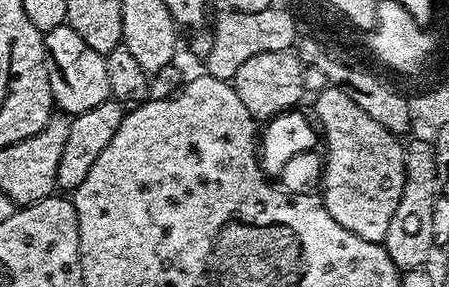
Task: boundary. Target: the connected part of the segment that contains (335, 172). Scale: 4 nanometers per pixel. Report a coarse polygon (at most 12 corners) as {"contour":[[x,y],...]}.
{"contour":[[341,88],[316,93],[325,209],[384,244],[405,150]]}

